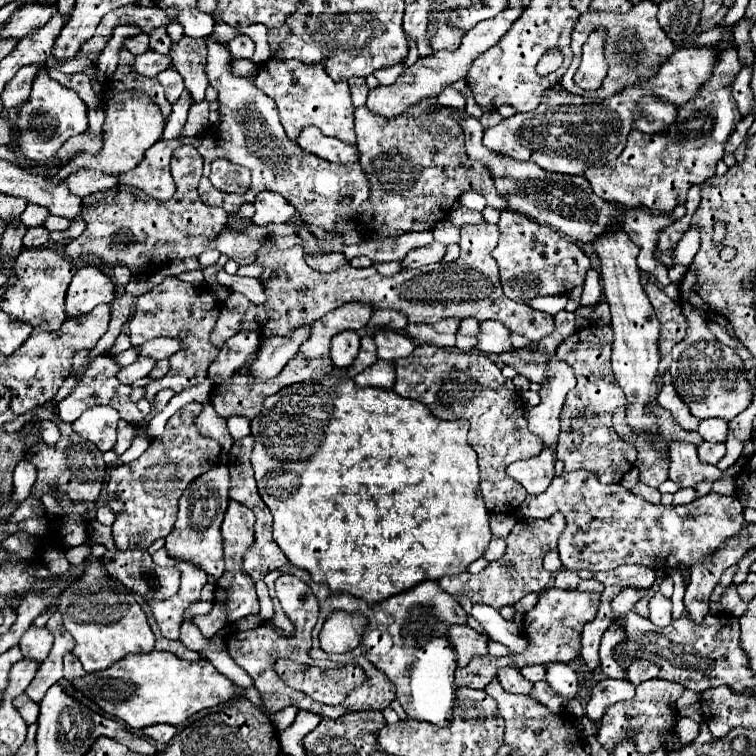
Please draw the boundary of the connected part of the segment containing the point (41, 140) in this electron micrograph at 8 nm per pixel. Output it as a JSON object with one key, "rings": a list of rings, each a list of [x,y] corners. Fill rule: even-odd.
{"rings":[[[45,70],[37,74],[37,80],[33,82],[33,92],[29,100],[21,106],[19,118],[15,122],[15,132],[17,132],[17,146],[23,152],[25,160],[29,166],[45,166],[59,148],[75,134],[83,134],[89,128],[87,120],[87,106],[83,100],[79,100],[77,92],[57,84],[55,80],[49,78]]]}

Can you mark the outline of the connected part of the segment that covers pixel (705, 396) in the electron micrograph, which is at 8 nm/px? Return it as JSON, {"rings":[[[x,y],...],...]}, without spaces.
{"rings":[[[691,304],[681,306],[685,318],[689,320],[689,334],[685,336],[685,340],[673,346],[673,386],[697,420],[723,418],[731,422],[753,400],[751,384],[741,372],[741,360],[733,356],[733,350],[729,346],[715,340],[715,334],[707,328],[707,312],[693,310]]]}

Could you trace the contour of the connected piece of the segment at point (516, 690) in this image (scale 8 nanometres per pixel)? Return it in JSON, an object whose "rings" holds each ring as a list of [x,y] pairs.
{"rings":[[[507,666],[507,668],[501,668],[499,674],[497,674],[497,680],[501,682],[501,686],[511,692],[511,694],[529,694],[529,690],[533,688],[533,684],[529,680],[525,680],[521,676],[521,672],[513,666]]]}

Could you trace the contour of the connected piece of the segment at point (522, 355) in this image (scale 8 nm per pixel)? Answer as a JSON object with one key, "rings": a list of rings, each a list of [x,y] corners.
{"rings":[[[549,340],[533,342],[527,348],[505,352],[499,358],[517,370],[517,374],[525,376],[529,382],[543,382],[547,372],[547,360],[553,356],[555,346],[551,346]]]}

